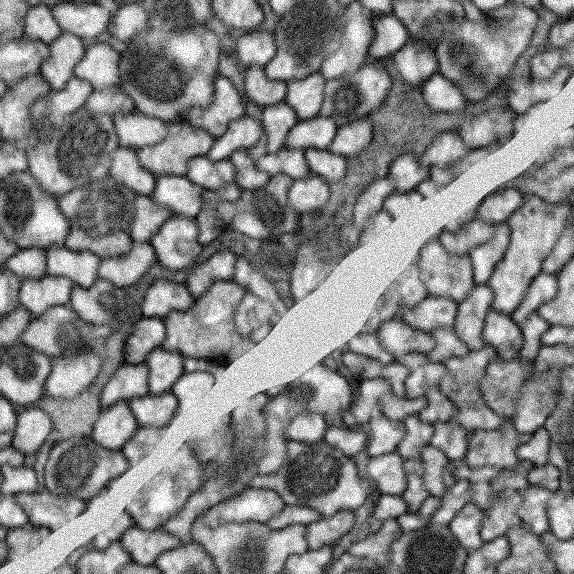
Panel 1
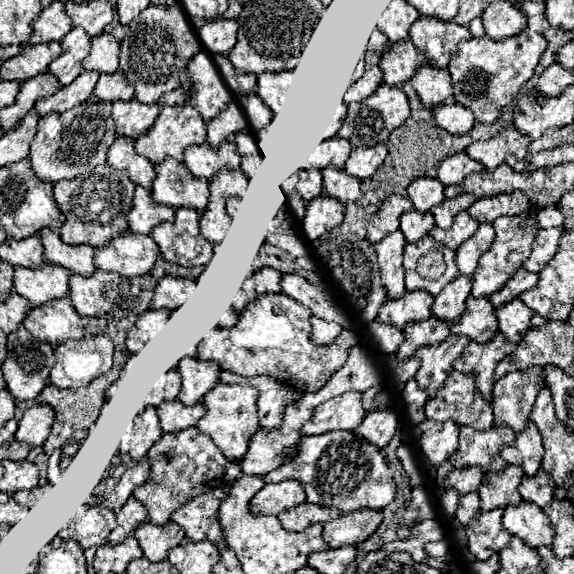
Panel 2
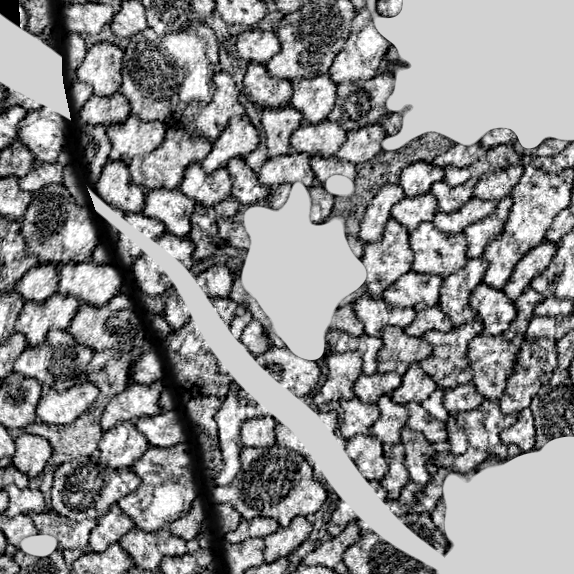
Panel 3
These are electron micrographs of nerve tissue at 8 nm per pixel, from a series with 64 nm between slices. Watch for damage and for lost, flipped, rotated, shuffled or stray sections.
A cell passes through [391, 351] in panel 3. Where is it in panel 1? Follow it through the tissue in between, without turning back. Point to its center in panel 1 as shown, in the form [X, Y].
[423, 376]

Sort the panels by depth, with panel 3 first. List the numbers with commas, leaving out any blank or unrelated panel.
3, 1, 2

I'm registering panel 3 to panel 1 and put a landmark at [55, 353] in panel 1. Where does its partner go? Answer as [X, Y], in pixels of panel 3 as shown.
[47, 379]

